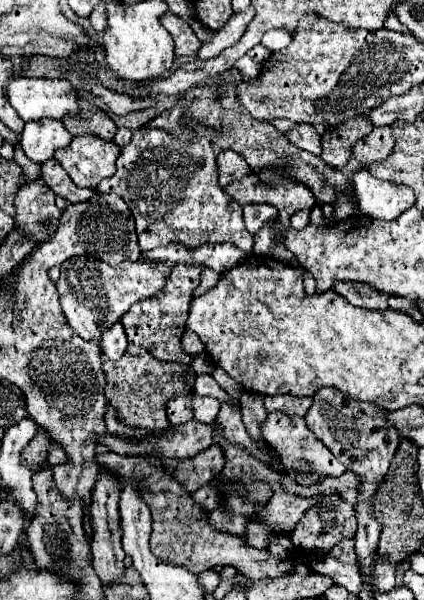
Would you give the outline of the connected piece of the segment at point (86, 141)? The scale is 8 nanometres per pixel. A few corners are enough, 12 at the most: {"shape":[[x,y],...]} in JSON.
{"shape":[[90,134],[54,154],[78,188],[116,172],[120,148]]}

